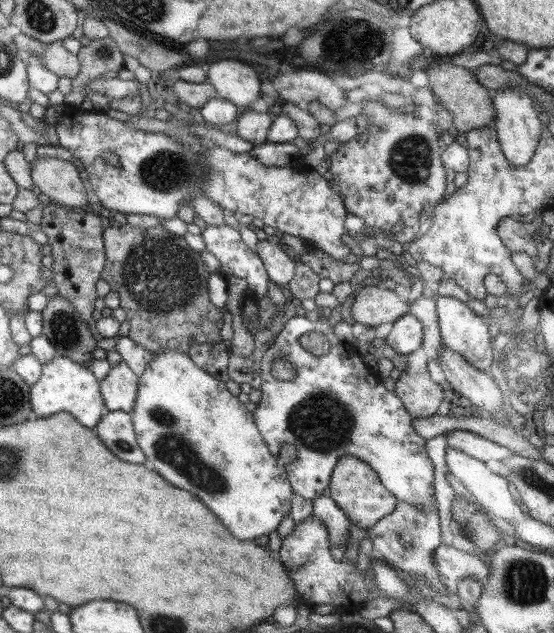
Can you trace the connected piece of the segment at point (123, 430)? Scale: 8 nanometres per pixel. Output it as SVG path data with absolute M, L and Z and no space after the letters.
M112 411L98 422L97 435L104 441L113 455L128 463L144 464L148 461L137 442L133 418L129 412Z

